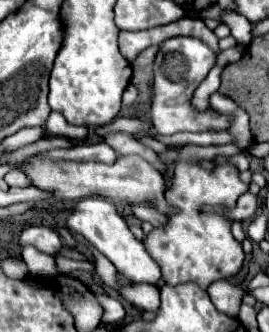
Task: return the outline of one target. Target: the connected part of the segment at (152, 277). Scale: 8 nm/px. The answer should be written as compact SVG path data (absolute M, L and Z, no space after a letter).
M103 196L83 198L75 206L75 210L71 212L71 216L67 220L67 226L69 226L69 230L85 236L101 254L105 254L113 262L117 272L123 274L129 282L133 282L133 284L153 284L153 286L159 284L161 268L157 266L153 256L145 250L145 246L139 240L135 240L135 236L127 228L125 220L119 216L117 208L109 202L109 198L103 198Z

